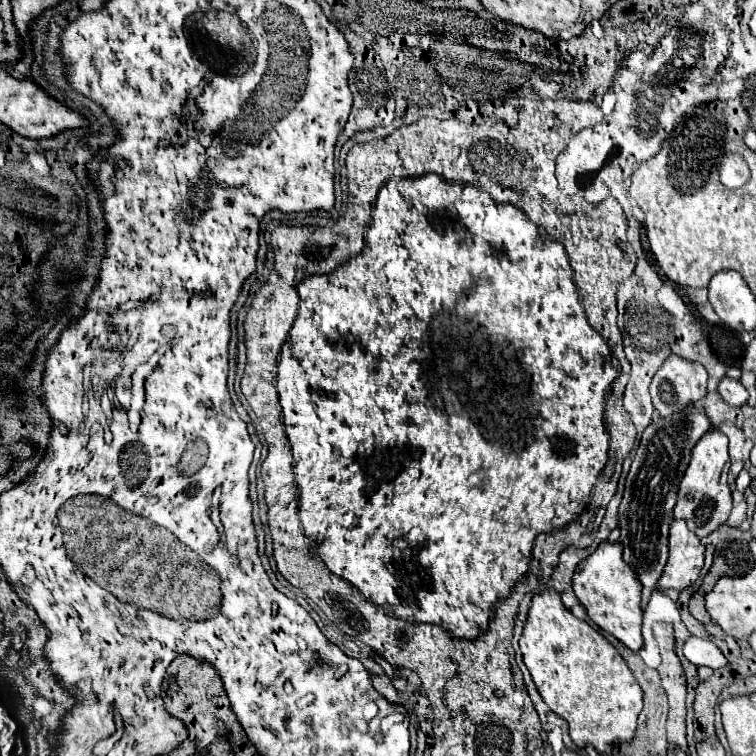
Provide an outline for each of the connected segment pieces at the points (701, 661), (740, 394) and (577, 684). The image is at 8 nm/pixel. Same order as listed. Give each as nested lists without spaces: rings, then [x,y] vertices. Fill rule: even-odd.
[[[690,636],[686,640],[686,644],[684,644],[684,656],[694,666],[710,666],[714,670],[728,666],[726,656],[720,652],[720,648],[716,644],[712,644],[710,640],[694,638],[694,636]]]
[[[724,376],[724,378],[720,380],[718,392],[720,392],[720,396],[722,396],[728,404],[732,404],[732,406],[744,406],[744,404],[746,404],[746,398],[748,398],[746,388],[740,384],[740,380],[732,380],[732,378],[728,378],[728,376]]]
[[[544,590],[532,598],[524,634],[520,638],[520,650],[542,700],[554,714],[568,722],[570,738],[580,750],[594,746],[600,754],[610,754],[614,746],[634,738],[636,720],[642,710],[642,690],[636,678],[630,674],[630,668],[618,650],[596,628],[584,620],[578,620],[570,610],[566,610],[554,590]]]

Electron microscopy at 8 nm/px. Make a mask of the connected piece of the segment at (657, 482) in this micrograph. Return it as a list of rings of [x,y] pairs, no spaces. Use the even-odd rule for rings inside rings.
[[[700,402],[686,406],[670,418],[658,418],[644,430],[630,466],[624,498],[618,508],[618,520],[624,560],[630,560],[630,568],[642,582],[642,610],[646,608],[646,598],[656,590],[668,560],[668,526],[674,522],[672,510],[678,496],[678,484],[684,478],[694,444],[710,430],[710,426],[710,418]]]

